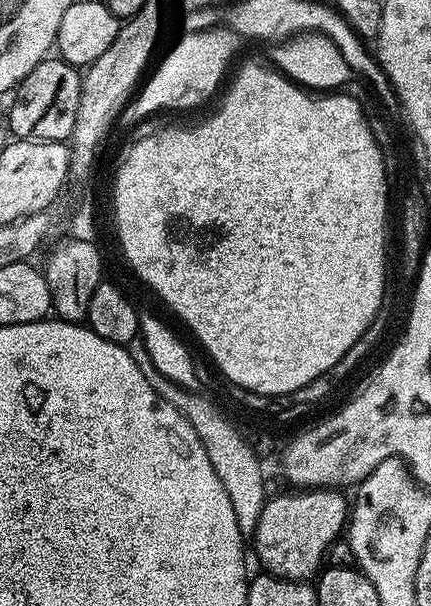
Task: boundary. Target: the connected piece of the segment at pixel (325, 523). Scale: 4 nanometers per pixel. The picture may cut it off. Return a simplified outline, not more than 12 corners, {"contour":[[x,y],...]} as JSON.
{"contour":[[307,488],[264,502],[266,573],[306,582],[349,522],[349,498]]}

